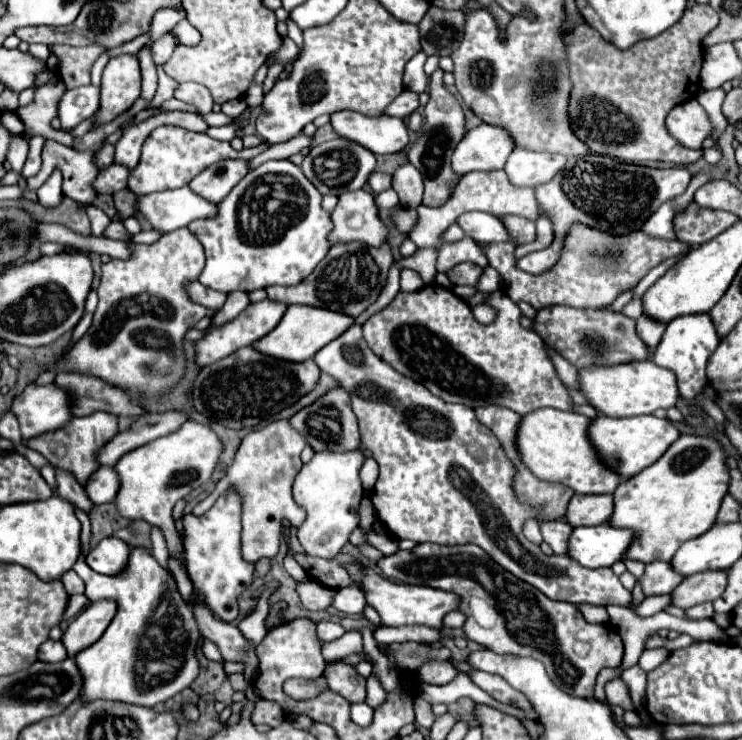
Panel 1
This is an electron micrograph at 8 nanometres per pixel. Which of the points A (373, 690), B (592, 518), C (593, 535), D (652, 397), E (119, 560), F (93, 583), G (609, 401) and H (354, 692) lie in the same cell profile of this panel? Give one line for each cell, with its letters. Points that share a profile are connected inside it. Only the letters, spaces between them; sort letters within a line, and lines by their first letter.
A
B
C
D G
E
F
H

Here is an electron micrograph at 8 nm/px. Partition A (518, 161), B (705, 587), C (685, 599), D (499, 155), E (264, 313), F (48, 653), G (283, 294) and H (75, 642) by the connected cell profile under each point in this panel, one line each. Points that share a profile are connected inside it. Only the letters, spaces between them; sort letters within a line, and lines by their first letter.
A
B C
D
E
F
G
H

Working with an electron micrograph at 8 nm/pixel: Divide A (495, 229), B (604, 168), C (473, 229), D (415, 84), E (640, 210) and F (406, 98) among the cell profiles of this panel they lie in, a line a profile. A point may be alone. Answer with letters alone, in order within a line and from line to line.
A C
B E
D
F

